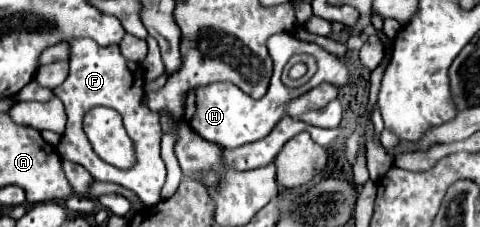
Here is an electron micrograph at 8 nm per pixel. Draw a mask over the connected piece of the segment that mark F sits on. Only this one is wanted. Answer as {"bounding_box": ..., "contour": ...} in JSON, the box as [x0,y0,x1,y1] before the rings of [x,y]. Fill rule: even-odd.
{"bounding_box":[51,37,167,205],"contour":[[[81,37],[81,39],[69,41],[69,51],[71,51],[69,53],[69,75],[59,87],[51,89],[53,95],[57,95],[63,101],[65,111],[67,111],[66,129],[62,135],[63,139],[59,143],[61,157],[83,165],[97,181],[117,183],[117,185],[133,191],[145,205],[157,205],[161,201],[161,189],[167,179],[167,169],[161,159],[163,131],[161,131],[159,115],[149,111],[143,105],[143,83],[135,81],[133,73],[127,67],[125,57],[119,51],[119,45],[101,47],[93,39]],[[97,105],[117,109],[117,113],[123,117],[127,135],[131,137],[131,141],[135,145],[135,165],[133,167],[129,167],[129,169],[111,167],[109,163],[99,159],[93,149],[89,149],[89,139],[81,125],[83,125],[85,113]]]}

